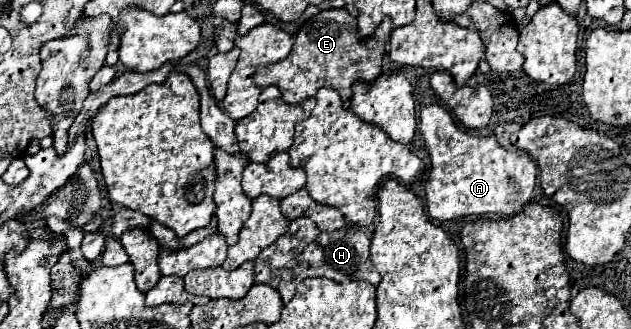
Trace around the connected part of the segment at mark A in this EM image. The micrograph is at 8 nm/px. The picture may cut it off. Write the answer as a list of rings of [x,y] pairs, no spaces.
[[[425,106],[419,114],[419,130],[431,154],[431,174],[425,184],[431,218],[445,222],[483,214],[513,216],[529,204],[535,190],[537,166],[525,152],[501,148],[495,136],[473,138],[451,120],[449,110],[443,106]]]

